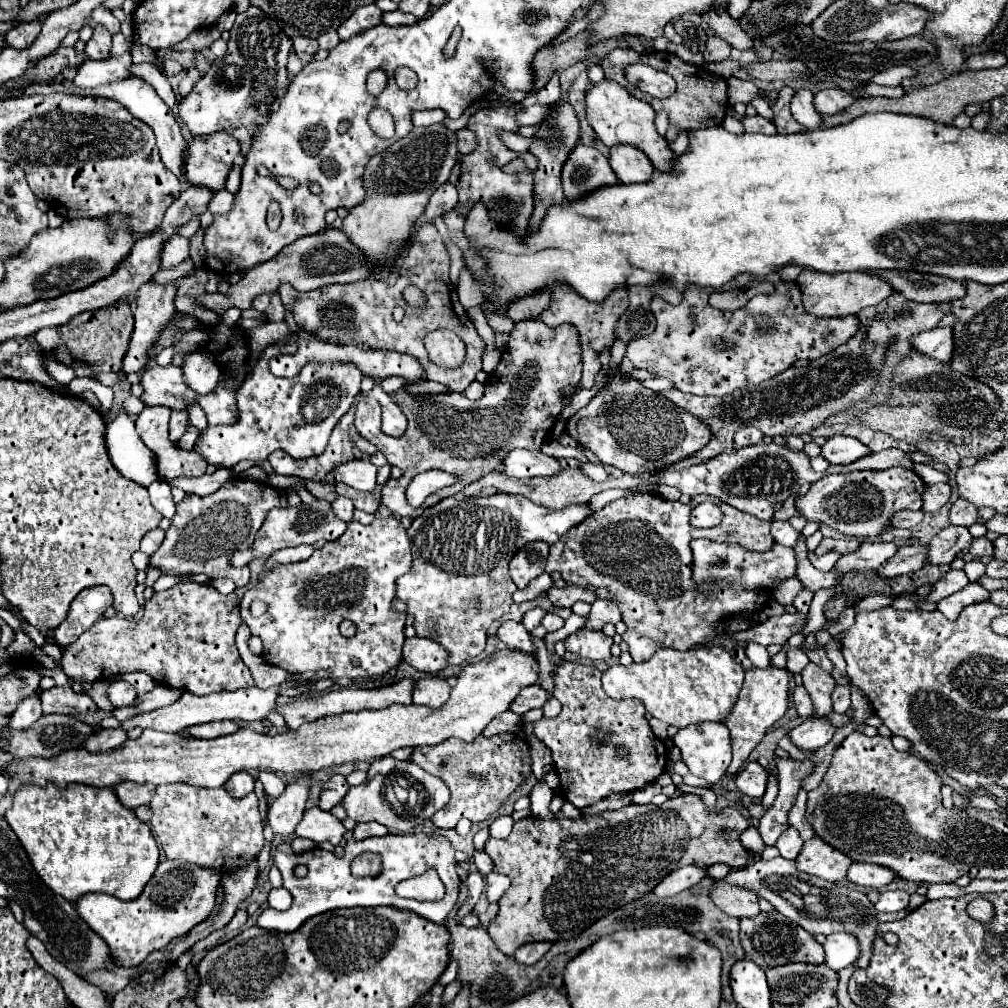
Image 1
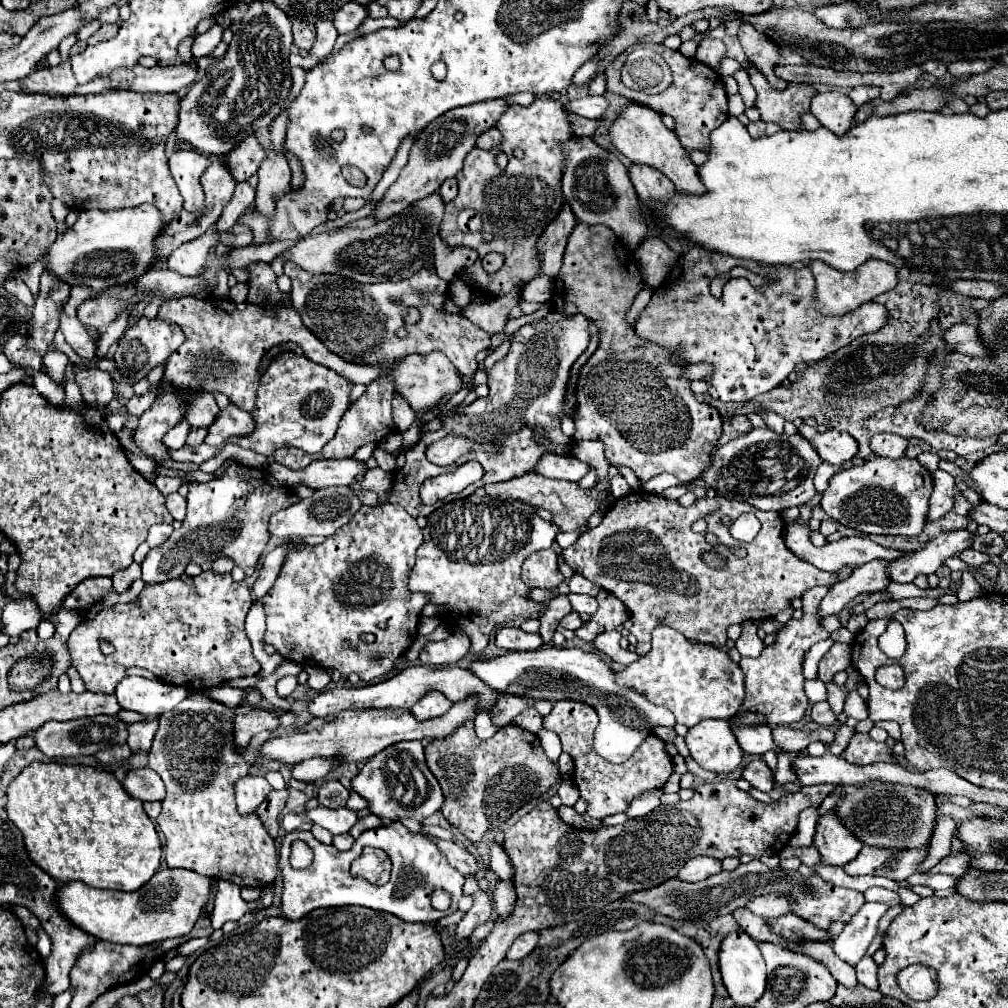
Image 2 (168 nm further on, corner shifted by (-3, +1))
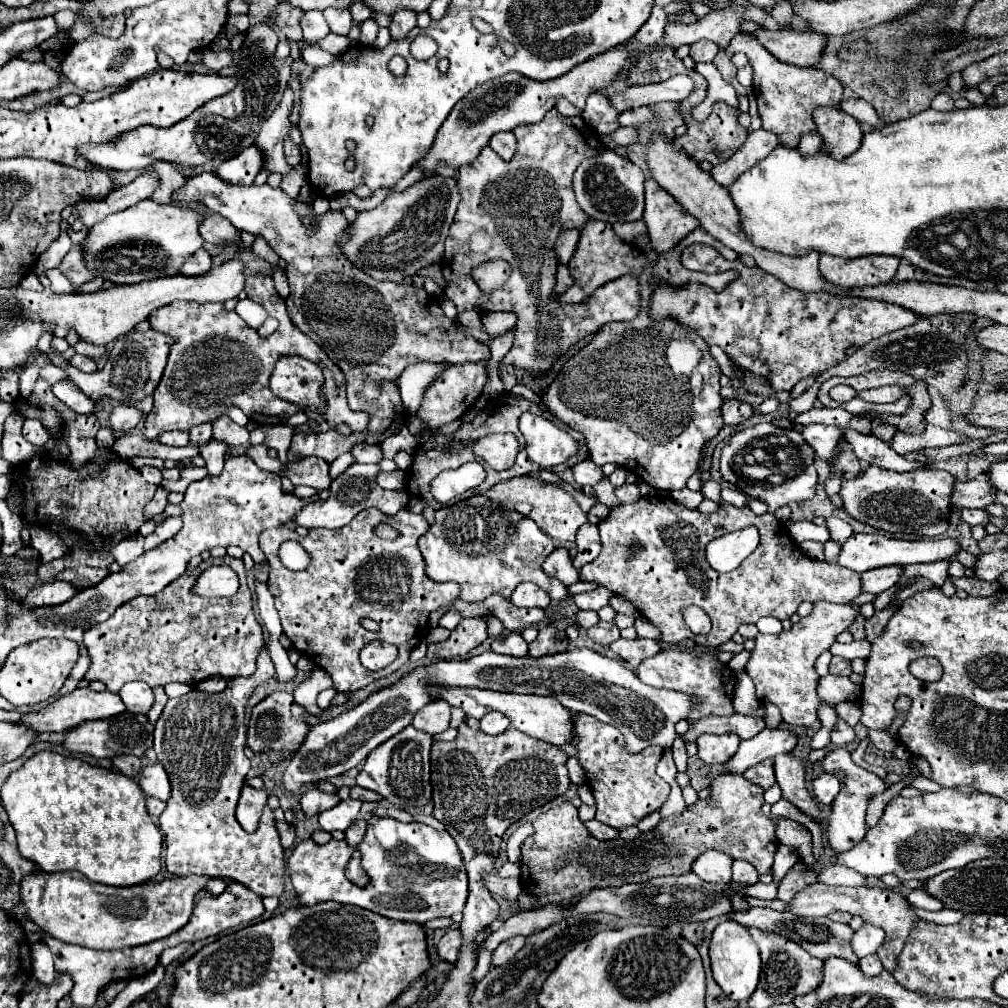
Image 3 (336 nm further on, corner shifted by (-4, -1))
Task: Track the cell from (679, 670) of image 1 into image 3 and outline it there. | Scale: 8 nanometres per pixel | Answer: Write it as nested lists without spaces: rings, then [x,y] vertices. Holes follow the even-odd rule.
[[[664,648],[656,656],[646,658],[638,670],[636,676],[654,688],[668,688],[668,690],[678,690],[682,694],[690,694],[694,698],[694,706],[688,714],[688,722],[694,724],[702,718],[712,718],[712,716],[732,716],[734,714],[734,688],[736,688],[736,674],[722,664],[712,652],[706,652],[702,648]]]

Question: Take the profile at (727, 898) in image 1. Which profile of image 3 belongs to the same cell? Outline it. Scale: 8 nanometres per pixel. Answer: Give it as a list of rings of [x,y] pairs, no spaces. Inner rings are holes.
[[[814,884],[814,886],[806,886],[806,890],[800,890],[796,894],[794,900],[788,902],[788,912],[798,914],[798,916],[826,916],[834,910],[846,910],[850,914],[860,914],[866,922],[880,926],[886,932],[884,944],[878,948],[878,958],[882,960],[884,968],[888,972],[894,970],[896,960],[904,948],[904,942],[914,926],[914,922],[918,920],[916,914],[912,914],[908,910],[908,902],[902,894],[892,892],[892,890],[884,890],[884,888],[846,888],[846,886],[824,886],[824,884]]]

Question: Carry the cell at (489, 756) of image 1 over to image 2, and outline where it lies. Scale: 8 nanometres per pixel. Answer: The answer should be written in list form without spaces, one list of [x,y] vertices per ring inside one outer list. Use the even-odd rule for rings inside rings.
[[[467,720],[447,738],[425,746],[425,758],[445,796],[441,814],[473,844],[481,842],[485,832],[497,830],[517,808],[541,798],[561,780],[559,764],[549,762],[539,738],[515,724],[497,730],[489,740],[479,740],[473,722]]]

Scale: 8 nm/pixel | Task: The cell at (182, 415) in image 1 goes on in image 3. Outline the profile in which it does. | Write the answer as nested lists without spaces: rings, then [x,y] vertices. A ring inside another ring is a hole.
[[[172,430],[172,432],[166,432],[158,438],[162,444],[168,444],[168,446],[186,446],[188,444],[188,432],[182,432],[182,430]]]

